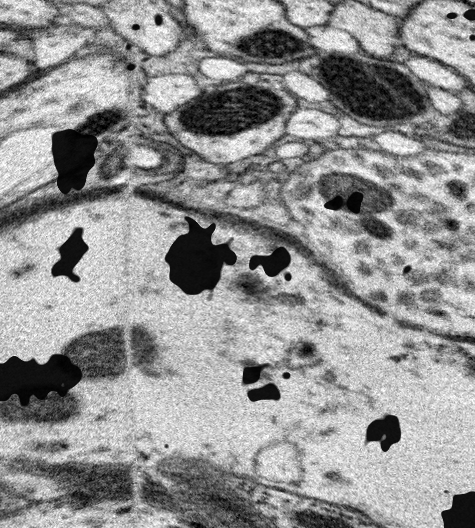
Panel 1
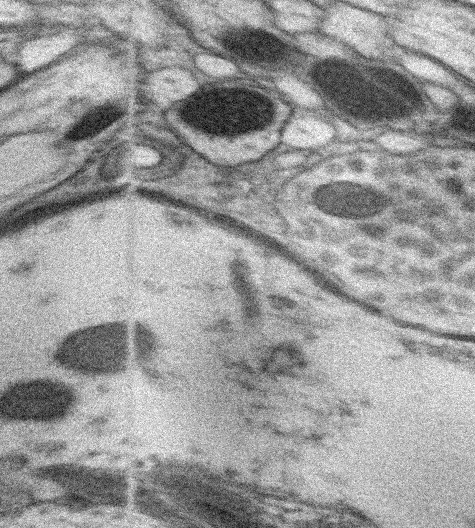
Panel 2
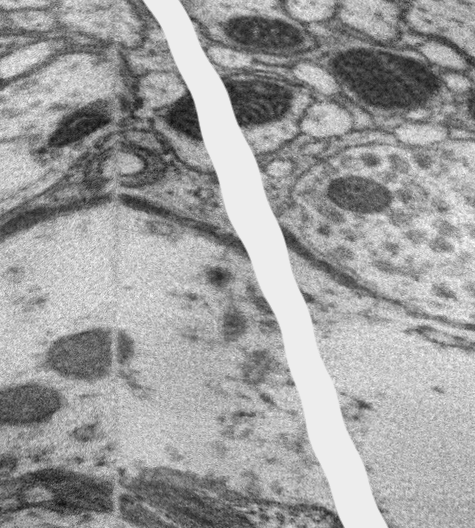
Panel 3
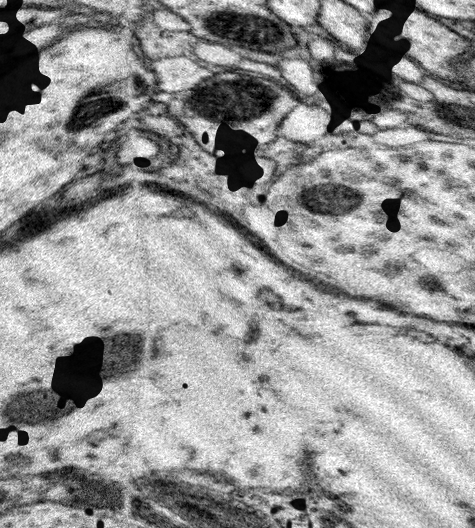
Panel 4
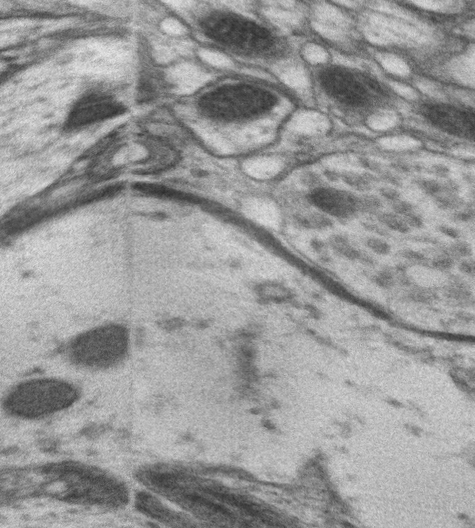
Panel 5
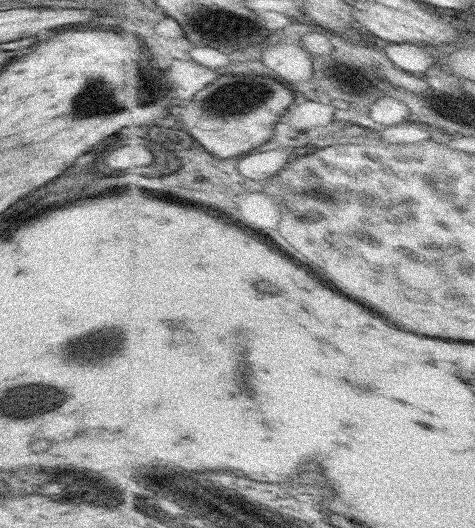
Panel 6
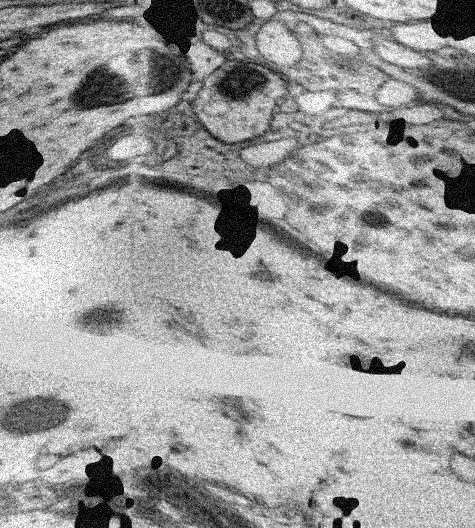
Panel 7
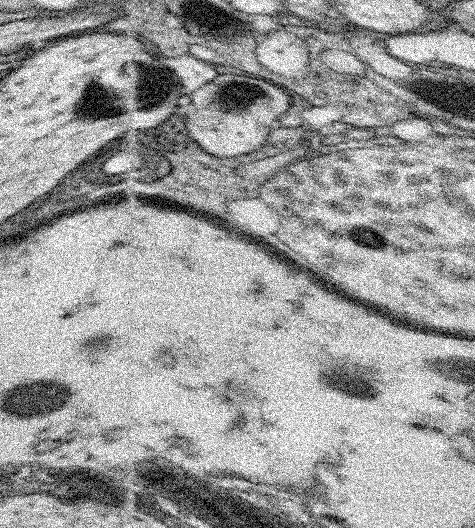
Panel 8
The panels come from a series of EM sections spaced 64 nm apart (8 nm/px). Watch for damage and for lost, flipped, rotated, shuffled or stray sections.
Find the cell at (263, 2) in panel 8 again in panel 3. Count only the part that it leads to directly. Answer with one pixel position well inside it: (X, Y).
(309, 2)

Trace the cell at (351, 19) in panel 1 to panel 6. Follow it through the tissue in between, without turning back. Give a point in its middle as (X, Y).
(324, 6)

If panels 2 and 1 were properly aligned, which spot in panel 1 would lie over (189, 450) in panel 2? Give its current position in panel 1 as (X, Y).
(194, 443)

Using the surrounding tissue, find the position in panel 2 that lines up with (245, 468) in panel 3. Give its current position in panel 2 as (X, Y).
(263, 460)

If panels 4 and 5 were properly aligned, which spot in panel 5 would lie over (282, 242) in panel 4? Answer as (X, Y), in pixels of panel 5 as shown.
(292, 237)

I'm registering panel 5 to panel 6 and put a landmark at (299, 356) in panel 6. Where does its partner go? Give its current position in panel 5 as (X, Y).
(305, 360)

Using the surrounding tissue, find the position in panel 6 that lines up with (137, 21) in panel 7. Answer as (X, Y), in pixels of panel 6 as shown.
(123, 31)

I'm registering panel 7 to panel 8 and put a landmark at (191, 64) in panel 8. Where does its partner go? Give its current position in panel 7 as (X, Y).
(204, 50)

